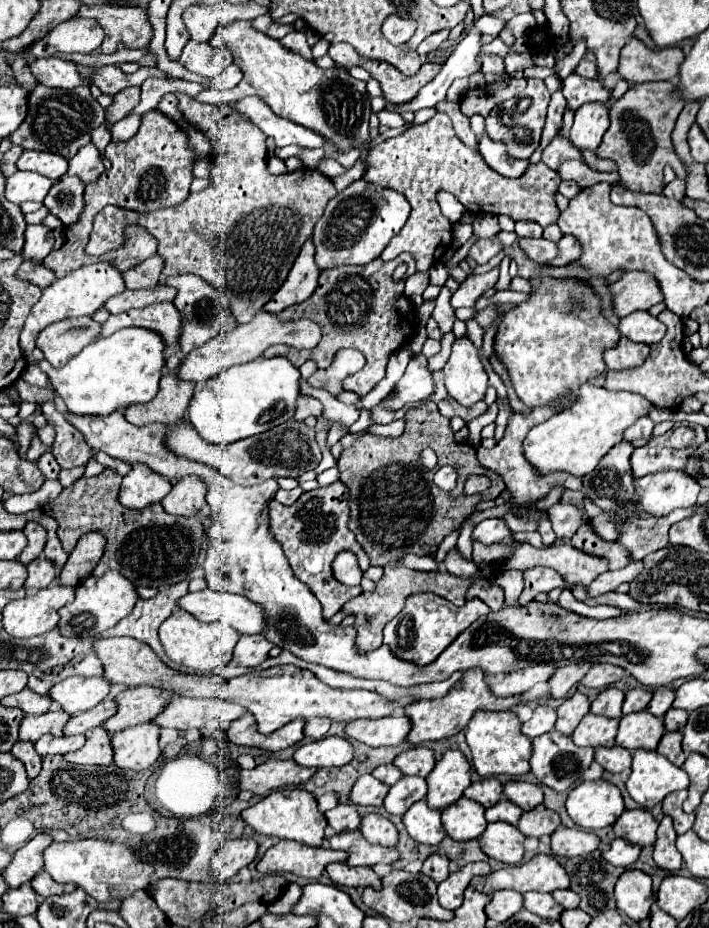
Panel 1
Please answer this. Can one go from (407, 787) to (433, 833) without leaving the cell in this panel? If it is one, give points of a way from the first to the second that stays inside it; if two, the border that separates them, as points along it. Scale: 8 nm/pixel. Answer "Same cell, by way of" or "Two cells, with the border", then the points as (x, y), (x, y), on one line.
Two cells, with the border (402, 817), (403, 814), (405, 814), (405, 812), (409, 810), (409, 808), (413, 804), (416, 804), (417, 802), (420, 802), (421, 800), (425, 799)

